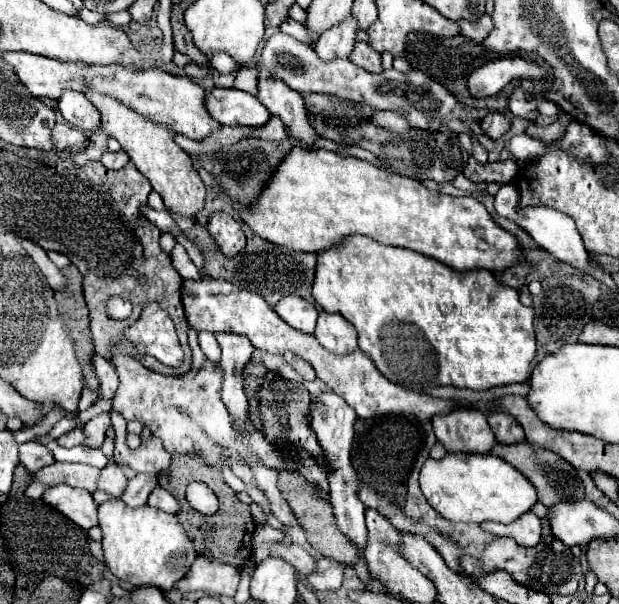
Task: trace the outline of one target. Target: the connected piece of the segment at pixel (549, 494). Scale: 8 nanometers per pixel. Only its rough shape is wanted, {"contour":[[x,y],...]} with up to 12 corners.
{"contour":[[528,440],[490,450],[522,472],[544,506],[584,498],[572,464]]}

